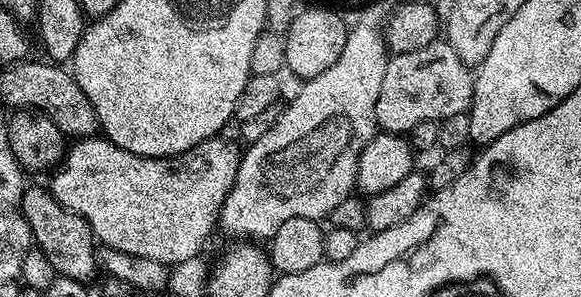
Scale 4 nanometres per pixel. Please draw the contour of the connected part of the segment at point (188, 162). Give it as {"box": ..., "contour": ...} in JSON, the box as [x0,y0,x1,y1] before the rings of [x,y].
{"box":[48,137,242,265],"contour":[[[82,137],[65,148],[60,162],[53,168],[54,176],[48,182],[48,190],[60,205],[84,217],[90,232],[102,247],[120,249],[120,253],[136,253],[136,257],[152,257],[152,261],[173,265],[203,254],[202,246],[214,227],[216,231],[218,215],[232,189],[232,181],[236,181],[242,160],[240,147],[222,138],[206,139],[184,154],[172,155],[169,159],[153,159],[128,153],[105,137]]]}

